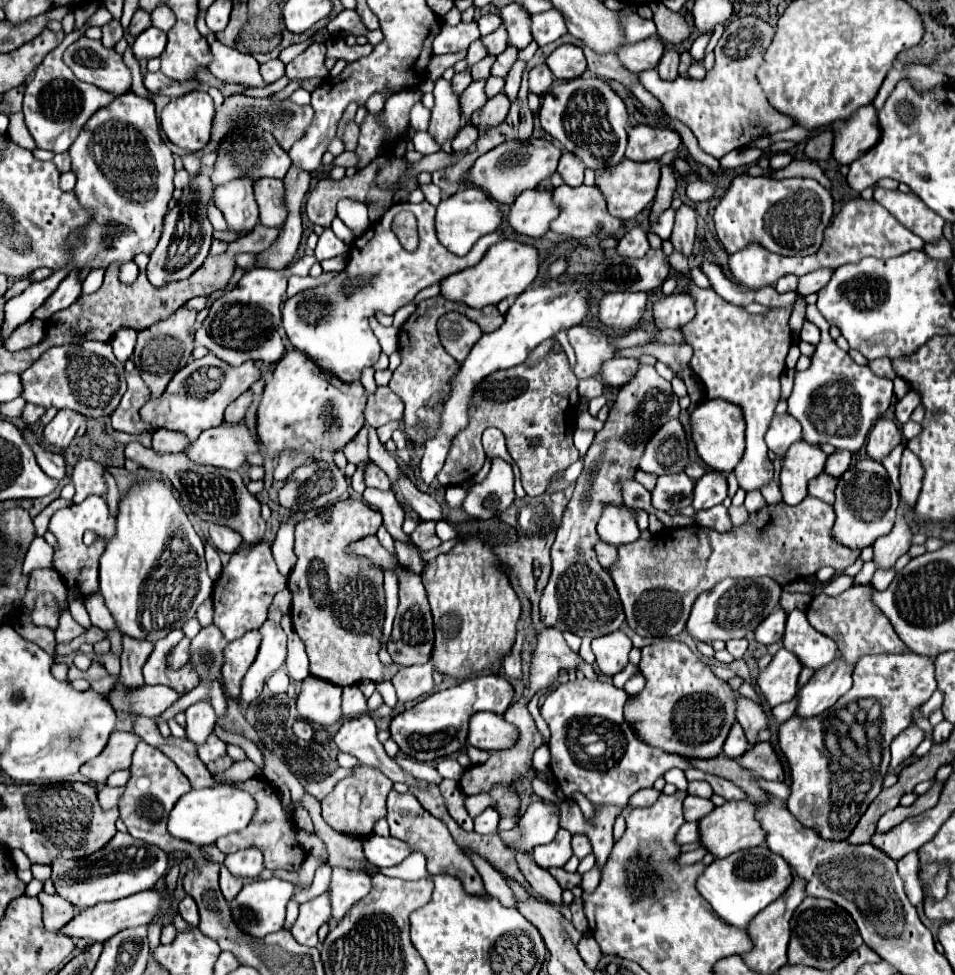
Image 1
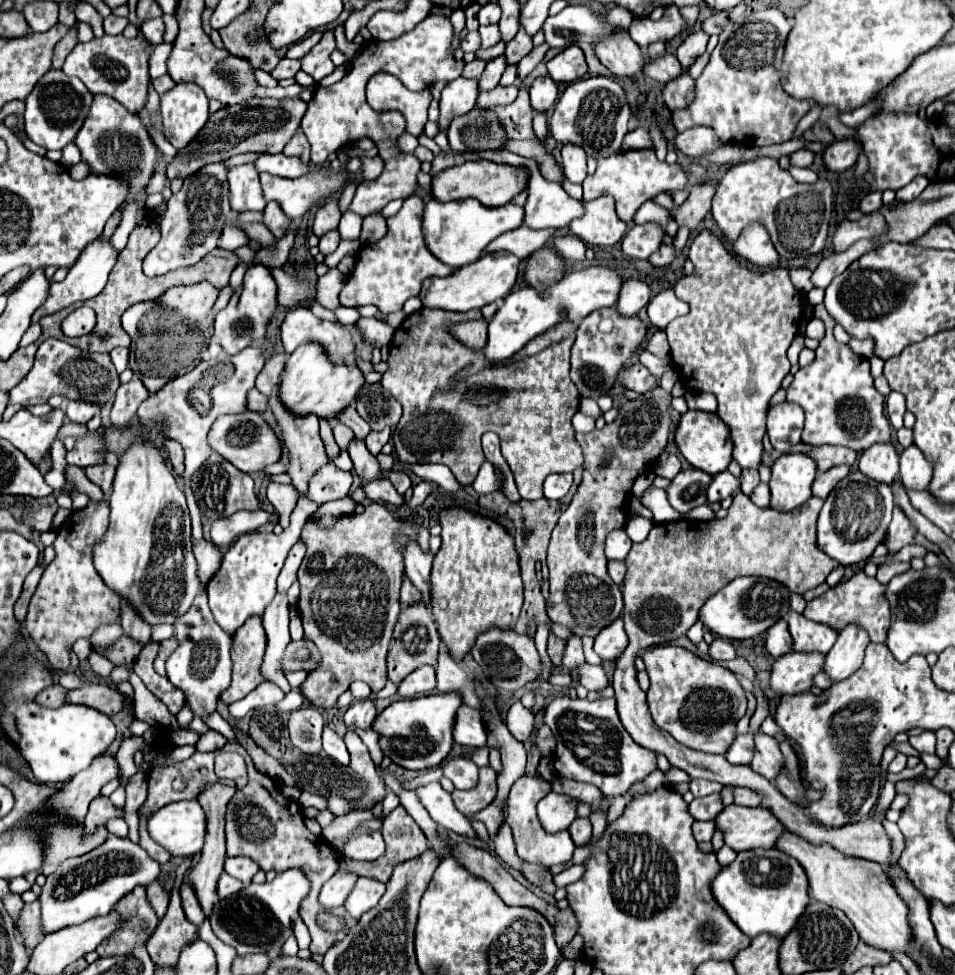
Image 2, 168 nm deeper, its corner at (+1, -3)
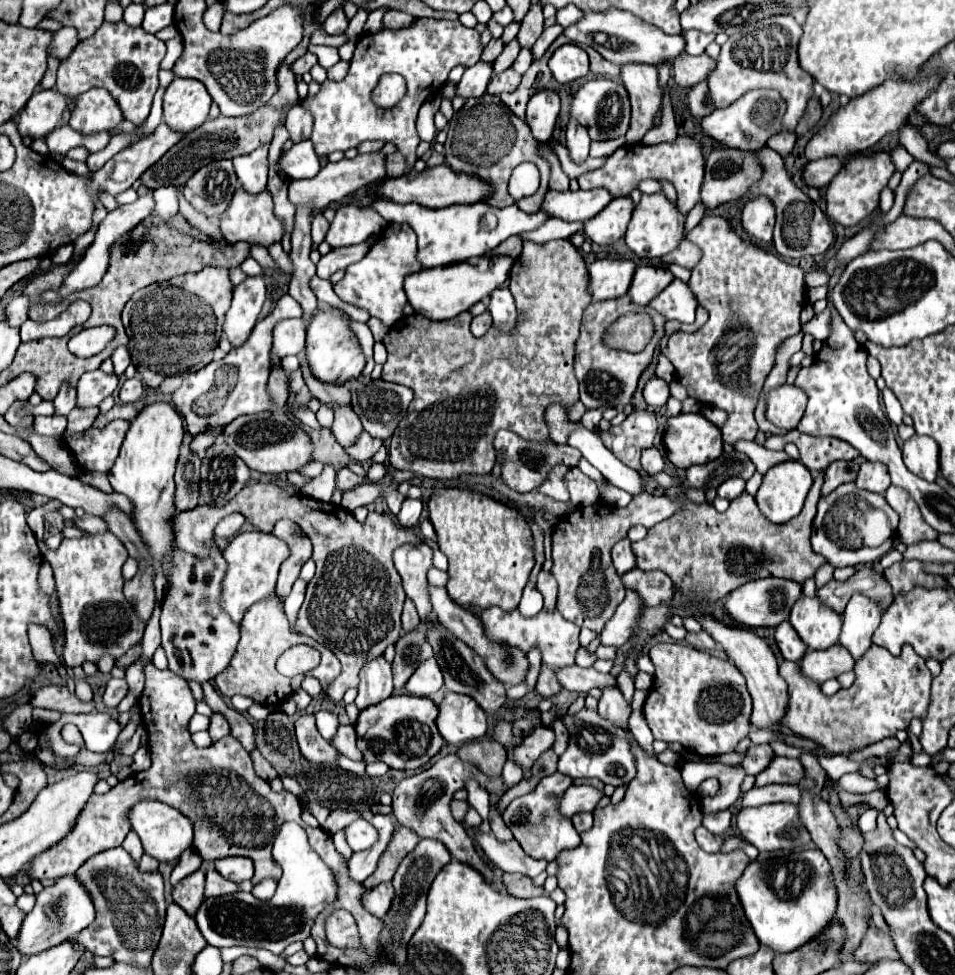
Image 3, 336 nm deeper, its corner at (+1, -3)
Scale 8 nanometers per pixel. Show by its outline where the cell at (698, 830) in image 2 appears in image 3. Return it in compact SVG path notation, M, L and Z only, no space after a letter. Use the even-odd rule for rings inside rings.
M699 826L699 828L695 830L695 840L697 840L697 844L699 844L705 852L719 852L719 846L721 846L721 842L723 842L723 838L711 834L705 826Z

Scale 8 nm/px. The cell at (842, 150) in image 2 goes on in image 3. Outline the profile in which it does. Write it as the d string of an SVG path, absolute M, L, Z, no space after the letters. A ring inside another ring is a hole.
M827 156L823 160L815 160L809 162L805 166L803 172L803 180L807 186L815 186L815 188L823 188L831 182L831 178L835 174L839 174L839 170L843 168L843 158L839 156Z

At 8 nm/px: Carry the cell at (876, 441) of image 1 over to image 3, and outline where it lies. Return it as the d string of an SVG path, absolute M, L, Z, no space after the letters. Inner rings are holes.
M865 460L861 464L861 470L859 470L855 484L859 484L859 488L883 494L891 486L891 476L889 476L889 470L883 462Z

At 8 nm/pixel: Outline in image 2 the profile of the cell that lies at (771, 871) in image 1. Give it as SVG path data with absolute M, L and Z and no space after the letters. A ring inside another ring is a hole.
M755 848L739 852L735 862L717 874L711 888L719 906L749 938L767 932L783 940L791 928L795 928L795 922L799 922L803 910L811 902L811 896L807 894L805 870L799 866L799 862L795 862L795 858L783 854L777 848Z

